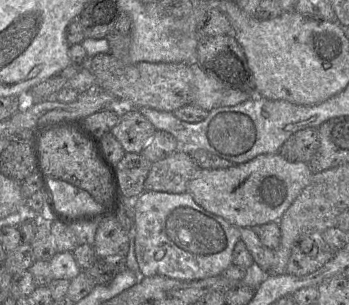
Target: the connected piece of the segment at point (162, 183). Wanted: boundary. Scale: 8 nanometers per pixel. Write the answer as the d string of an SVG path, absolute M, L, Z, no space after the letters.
M184 149L153 162L144 182L147 191L184 193L189 181L201 170Z

